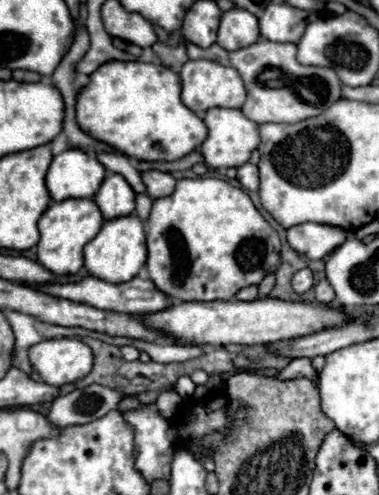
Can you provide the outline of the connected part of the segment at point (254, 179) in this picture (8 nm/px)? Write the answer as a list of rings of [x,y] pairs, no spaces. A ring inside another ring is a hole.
[[[252,163],[240,165],[236,179],[240,181],[240,185],[242,185],[244,189],[258,191],[258,167],[256,167],[256,165],[252,165]]]

